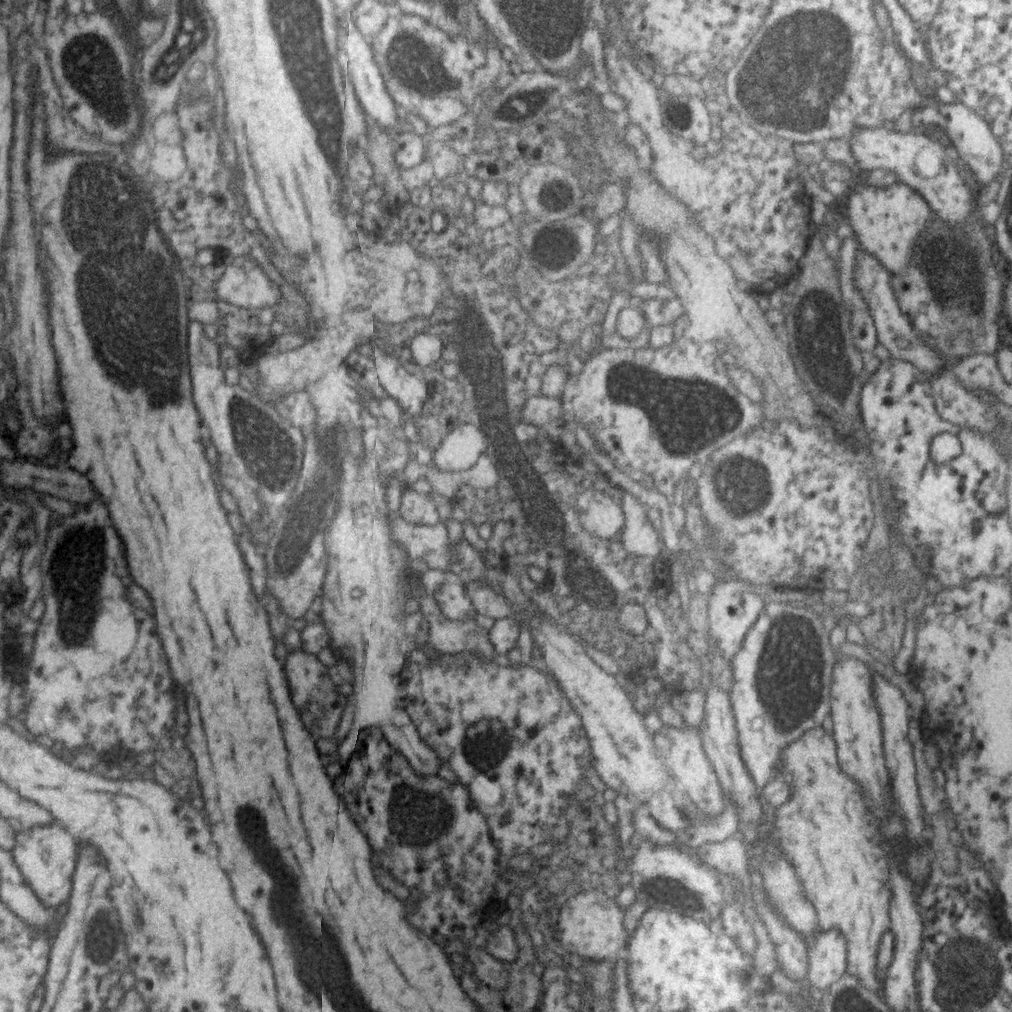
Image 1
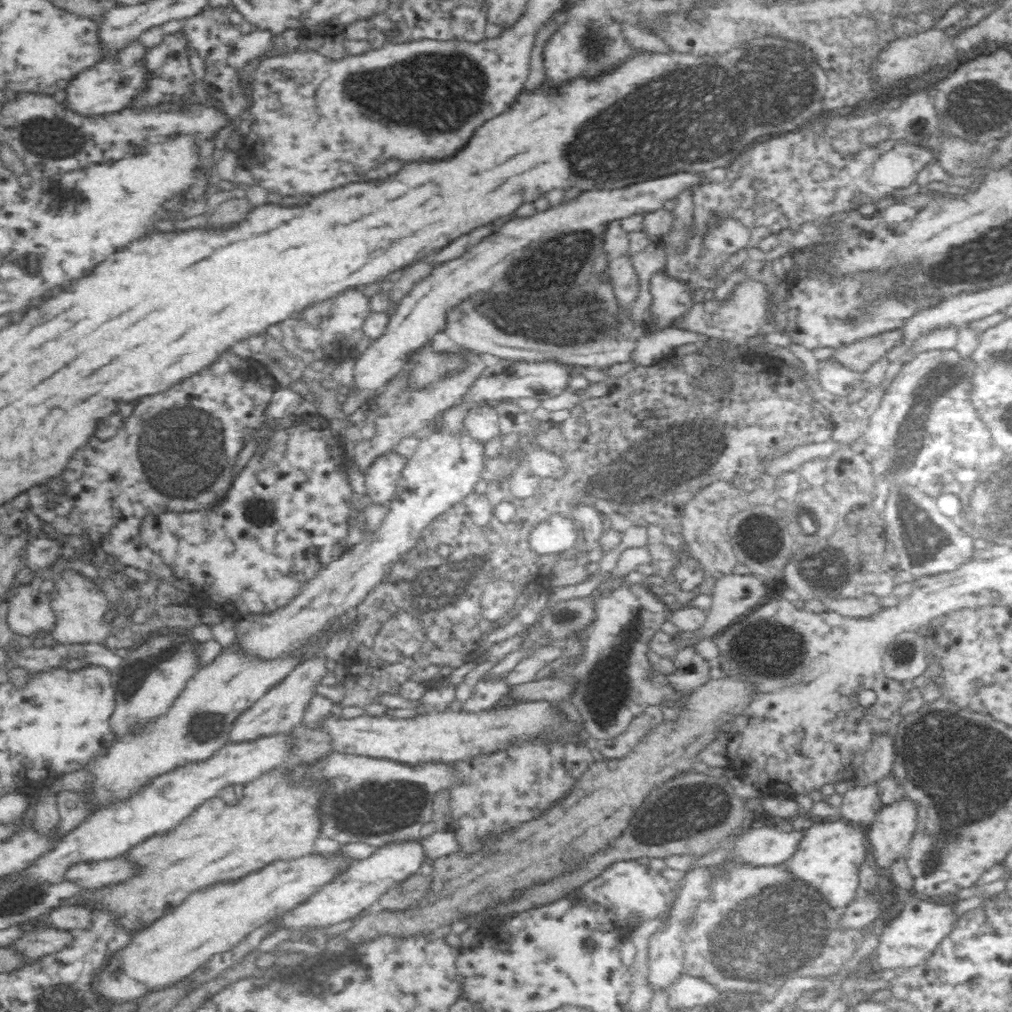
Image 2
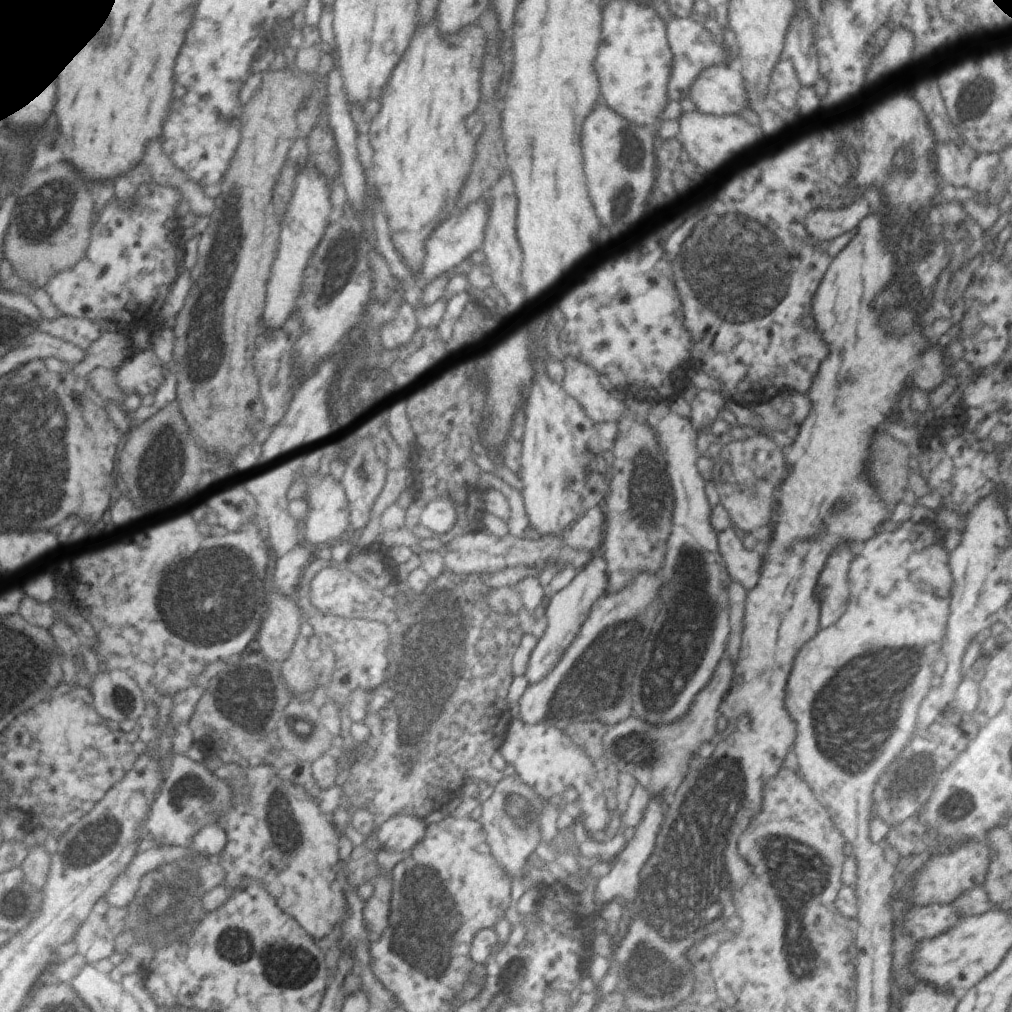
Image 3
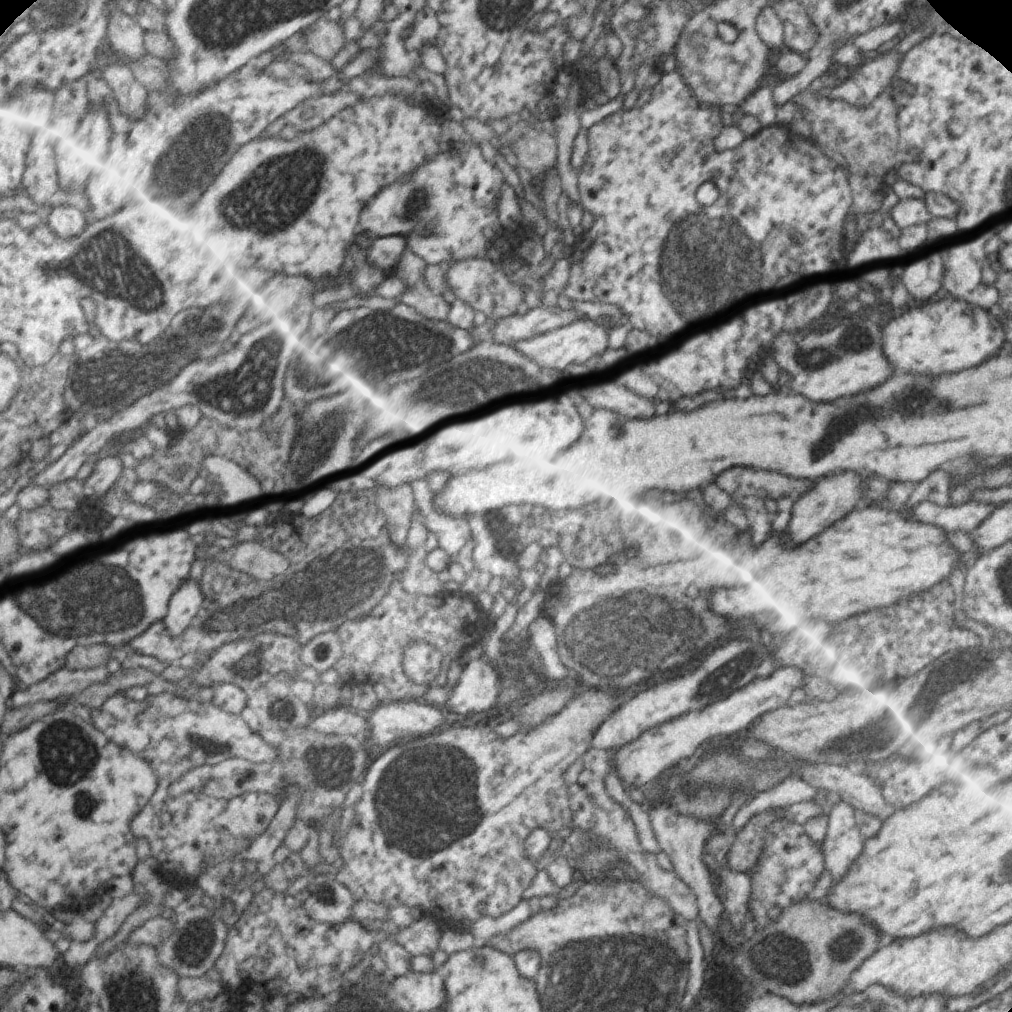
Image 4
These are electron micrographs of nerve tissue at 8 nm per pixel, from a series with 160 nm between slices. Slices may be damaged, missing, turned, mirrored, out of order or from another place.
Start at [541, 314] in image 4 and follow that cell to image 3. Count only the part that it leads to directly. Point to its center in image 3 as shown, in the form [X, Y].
[703, 406]

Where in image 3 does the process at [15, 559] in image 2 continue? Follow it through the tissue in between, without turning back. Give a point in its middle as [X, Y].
[783, 87]

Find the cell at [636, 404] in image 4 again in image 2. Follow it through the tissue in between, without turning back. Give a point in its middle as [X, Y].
[381, 483]

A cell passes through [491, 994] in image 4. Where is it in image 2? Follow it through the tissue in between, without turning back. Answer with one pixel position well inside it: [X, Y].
[829, 855]

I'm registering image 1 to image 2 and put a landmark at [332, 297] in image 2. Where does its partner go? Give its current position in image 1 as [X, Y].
[283, 673]

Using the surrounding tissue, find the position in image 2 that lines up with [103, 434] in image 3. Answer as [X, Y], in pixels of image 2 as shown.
[702, 879]

